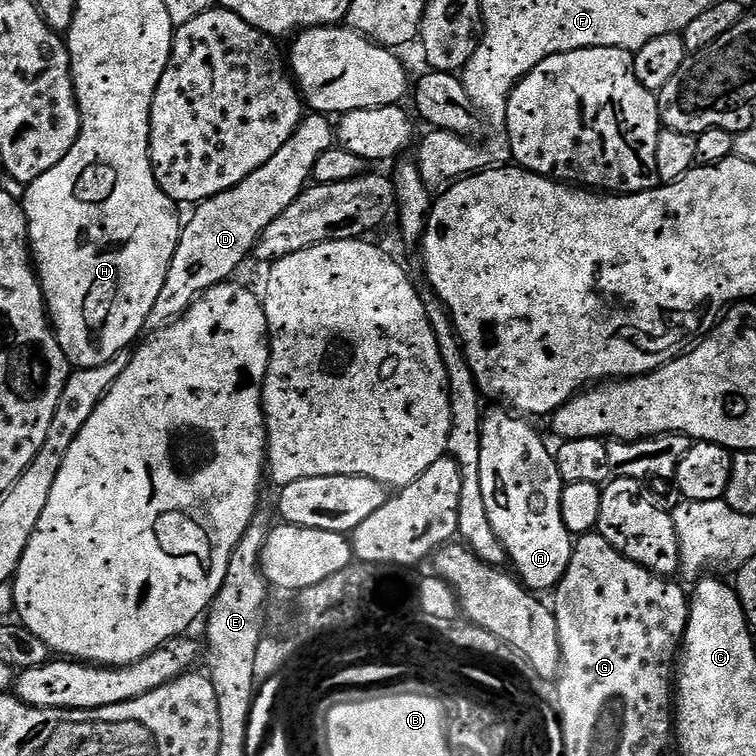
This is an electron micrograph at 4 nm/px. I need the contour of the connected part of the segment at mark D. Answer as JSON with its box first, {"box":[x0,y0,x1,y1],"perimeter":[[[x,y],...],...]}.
{"box":[146,114,334,333],"perimeter":[[[324,114],[305,115],[294,130],[290,142],[286,142],[286,146],[282,146],[282,150],[278,150],[278,154],[274,154],[270,162],[258,166],[258,170],[254,170],[254,174],[238,182],[238,186],[222,194],[214,194],[214,198],[204,200],[191,209],[192,217],[186,220],[180,229],[178,250],[174,250],[174,258],[166,274],[166,286],[162,286],[161,292],[158,293],[158,302],[154,302],[154,310],[150,310],[148,315],[146,328],[149,333],[159,332],[161,328],[165,328],[166,325],[183,316],[184,311],[215,284],[223,284],[235,277],[232,275],[239,270],[240,263],[247,256],[253,255],[262,230],[266,230],[266,226],[270,226],[270,222],[274,222],[274,218],[278,218],[278,214],[282,214],[286,206],[290,206],[290,202],[297,200],[300,193],[309,187],[314,162],[318,162],[321,154],[334,146],[334,124],[333,121],[328,120],[331,119]]]}

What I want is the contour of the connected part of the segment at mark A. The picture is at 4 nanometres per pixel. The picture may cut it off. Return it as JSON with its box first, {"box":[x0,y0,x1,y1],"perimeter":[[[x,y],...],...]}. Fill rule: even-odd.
{"box":[480,407,574,594],"perimeter":[[[503,407],[500,408],[494,409],[493,412],[491,409],[485,415],[482,426],[480,469],[482,470],[482,498],[486,501],[486,514],[490,514],[490,526],[494,526],[494,534],[498,534],[502,546],[508,550],[511,567],[520,583],[533,594],[551,593],[570,566],[574,543],[572,533],[566,530],[566,522],[562,522],[562,510],[560,509],[565,482],[558,474],[553,449],[551,447],[548,449],[544,445],[543,438],[528,425],[531,423]]]}

